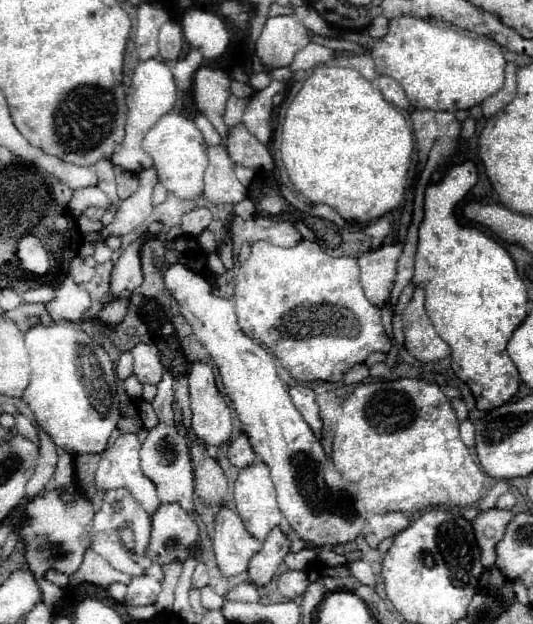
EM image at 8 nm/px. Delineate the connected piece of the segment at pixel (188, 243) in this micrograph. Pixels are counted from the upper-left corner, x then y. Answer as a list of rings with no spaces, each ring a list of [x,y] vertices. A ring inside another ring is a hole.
[[[178,236],[170,242],[166,242],[166,254],[164,254],[168,264],[184,264],[196,274],[202,274],[206,278],[212,278],[206,268],[206,252],[200,248],[198,238],[194,236]],[[200,254],[200,256],[196,256]]]

